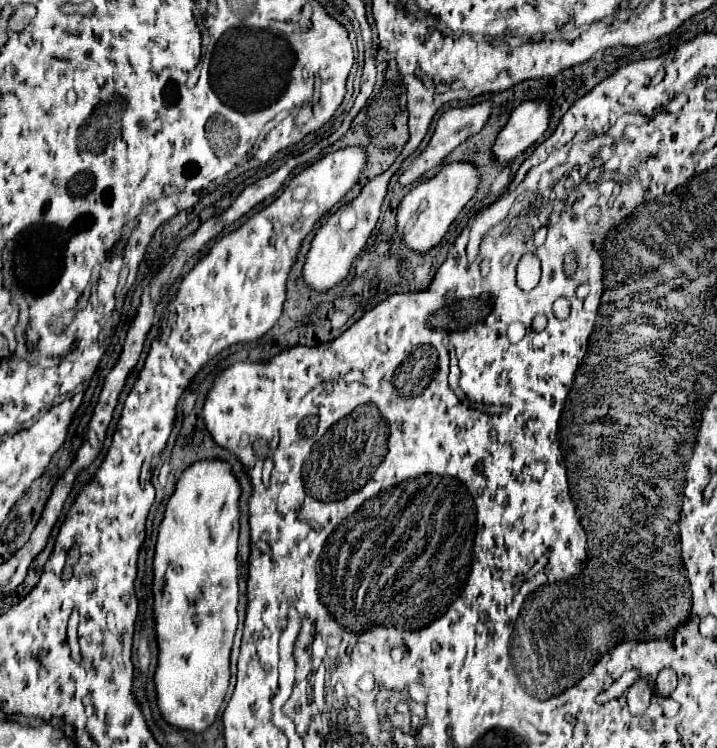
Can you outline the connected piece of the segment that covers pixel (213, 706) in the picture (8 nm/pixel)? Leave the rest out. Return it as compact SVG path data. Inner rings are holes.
M201 460L191 464L183 474L179 476L175 490L167 502L163 522L159 526L157 534L157 544L155 544L155 556L153 556L153 618L155 618L155 638L159 646L159 658L157 658L157 668L155 668L155 692L157 692L157 704L161 710L161 716L167 724L179 730L193 730L193 732L203 732L207 730L213 722L215 716L223 704L227 686L229 686L229 676L231 676L231 648L233 648L233 638L237 630L239 604L239 570L238 570L238 538L239 538L239 494L241 486L239 480L233 476L231 466L225 464L223 460Z

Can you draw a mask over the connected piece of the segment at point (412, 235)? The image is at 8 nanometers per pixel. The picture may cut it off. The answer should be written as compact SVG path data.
M453 162L443 166L443 170L431 180L415 186L397 208L397 232L401 234L407 248L415 252L427 252L437 246L451 222L457 218L461 208L475 196L479 184L479 174L469 162Z

